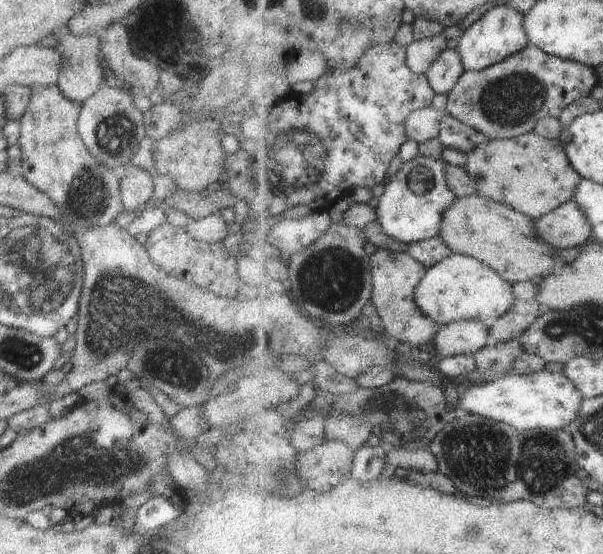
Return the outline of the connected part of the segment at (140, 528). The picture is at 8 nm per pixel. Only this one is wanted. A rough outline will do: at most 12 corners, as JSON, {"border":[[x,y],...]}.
{"border":[[162,496],[136,510],[134,537],[155,536],[181,515]]}

